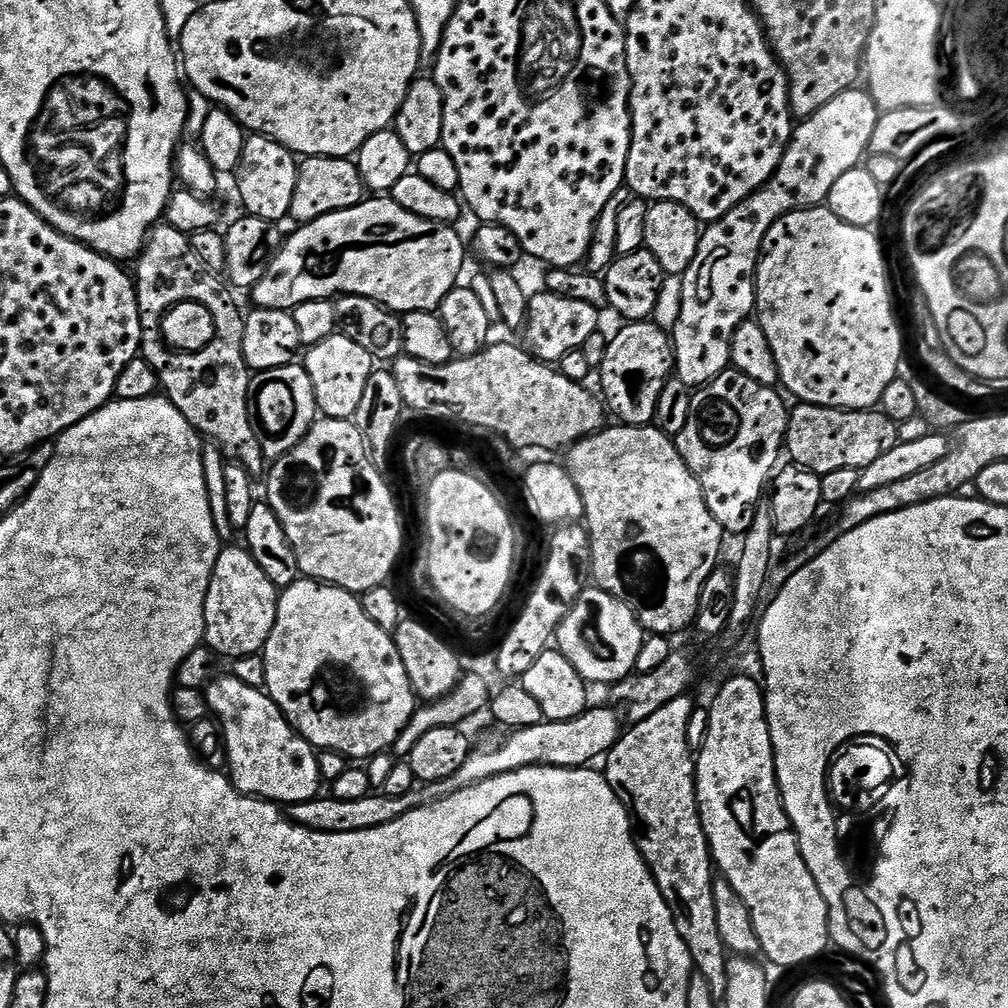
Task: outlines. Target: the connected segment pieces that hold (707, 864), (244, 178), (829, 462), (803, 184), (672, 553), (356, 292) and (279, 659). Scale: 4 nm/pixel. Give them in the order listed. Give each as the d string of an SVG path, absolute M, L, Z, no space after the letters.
M685 694L674 698L674 702L666 702L662 710L654 710L650 718L631 725L606 754L602 775L608 779L614 794L632 817L638 850L646 866L652 871L652 877L658 882L658 890L662 890L662 898L666 898L674 914L674 926L678 926L678 934L682 934L682 940L690 950L695 971L708 980L714 1000L722 1002L729 982L729 957L721 935L718 934L718 914L714 910L712 889L714 879L712 852L708 849L708 839L700 821L700 807L696 801L696 761L694 749L688 744L688 727L698 704L690 697L691 695Z
M252 134L244 141L240 165L234 173L240 191L243 211L254 218L284 222L289 219L290 202L294 198L294 182L298 182L298 160L293 152L277 140L263 134Z
M797 403L790 412L787 455L792 455L797 465L817 472L821 477L830 470L865 468L875 462L886 450L898 443L898 426L879 410L849 412L842 408L823 408L817 404Z
M853 86L848 88L842 94L838 94L838 98L830 98L830 102L826 102L826 106L822 106L822 110L818 110L813 116L801 119L795 125L792 133L792 140L788 144L786 154L782 154L782 162L778 162L778 170L774 170L774 174L765 182L754 194L750 194L750 198L746 198L742 202L738 202L738 206L734 206L734 210L730 210L730 214L726 214L720 220L715 220L713 224L707 225L701 231L700 245L698 246L698 254L694 258L694 262L690 262L690 266L684 271L682 286L682 308L678 317L678 322L670 331L670 339L674 349L674 372L682 382L686 382L688 387L695 390L703 388L709 384L714 378L718 378L718 374L729 371L732 359L730 358L730 342L734 338L734 330L738 330L738 326L742 326L744 321L749 319L756 310L756 267L760 261L760 253L762 252L762 242L766 238L766 234L770 230L770 226L774 226L774 222L778 218L782 218L791 212L797 210L806 210L807 208L821 207L827 201L830 190L834 190L834 182L838 182L838 178L842 178L842 174L846 174L846 170L854 170L861 167L862 161L869 155L868 147L870 146L870 138L874 138L874 126L878 126L878 118L882 115L880 107L874 102L874 98L863 87Z
M620 424L615 427L605 426L601 428L599 432L582 438L577 444L573 444L566 452L568 473L570 478L574 478L574 486L578 486L578 494L582 494L583 523L588 529L588 537L592 547L590 576L591 579L596 579L593 580L595 587L601 588L604 592L609 592L611 596L626 602L626 606L630 606L632 613L639 618L645 633L671 637L672 632L680 632L683 628L691 629L695 625L698 602L702 598L702 586L706 586L706 578L710 578L710 574L721 563L720 547L724 544L726 533L724 527L714 518L714 514L710 514L710 506L706 506L702 486L696 475L686 466L682 454L676 449L676 442L673 437L667 436L662 429L655 426Z
M366 198L358 206L350 206L350 210L325 214L323 218L314 218L314 222L299 225L295 230L293 236L285 239L274 262L270 262L270 270L262 274L262 282L250 289L251 303L255 307L291 312L302 306L302 302L332 300L345 295L368 298L395 314L436 312L446 294L461 283L466 240L455 232L457 229L451 224L418 218L418 214L402 210L402 206L390 198Z
M301 578L280 592L274 630L270 630L270 638L266 642L262 655L266 662L264 688L268 696L282 710L282 714L288 719L293 732L300 735L303 740L307 740L317 750L341 752L343 756L356 762L367 761L369 758L377 756L379 752L388 752L391 749L393 742L398 738L398 734L402 734L406 730L410 718L415 714L418 707L417 694L410 686L406 666L402 666L402 654L398 654L398 646L393 633L382 630L382 626L370 622L370 618L366 618L366 610L363 609L361 601L353 593L341 588L334 588L330 584L321 584L318 580Z

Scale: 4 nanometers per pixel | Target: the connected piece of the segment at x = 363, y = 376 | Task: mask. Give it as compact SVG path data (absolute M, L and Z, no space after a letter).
M341 334L322 338L322 342L311 345L303 356L302 363L314 386L319 415L329 420L352 420L362 402L366 382L370 382L370 374L374 371L372 356L365 347L358 346L353 338Z

